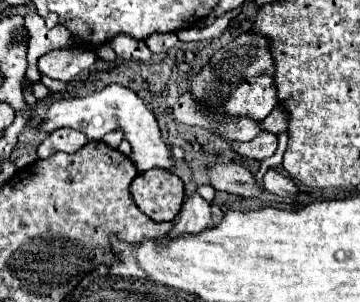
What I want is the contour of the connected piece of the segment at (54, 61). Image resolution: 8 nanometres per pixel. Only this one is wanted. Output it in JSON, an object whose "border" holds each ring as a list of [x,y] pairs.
{"border":[[[68,48],[68,50],[52,50],[38,60],[38,72],[44,76],[50,76],[55,80],[70,82],[80,72],[88,70],[96,62],[94,50],[82,50],[82,48]]]}

